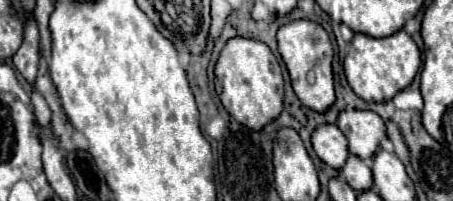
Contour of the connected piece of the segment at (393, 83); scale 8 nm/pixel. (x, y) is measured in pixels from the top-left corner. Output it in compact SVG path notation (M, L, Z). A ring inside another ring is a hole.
M399 30L387 38L355 34L353 40L349 42L349 50L343 60L349 86L357 96L361 96L367 102L391 100L399 90L407 88L413 82L419 66L421 66L421 52L405 30Z

